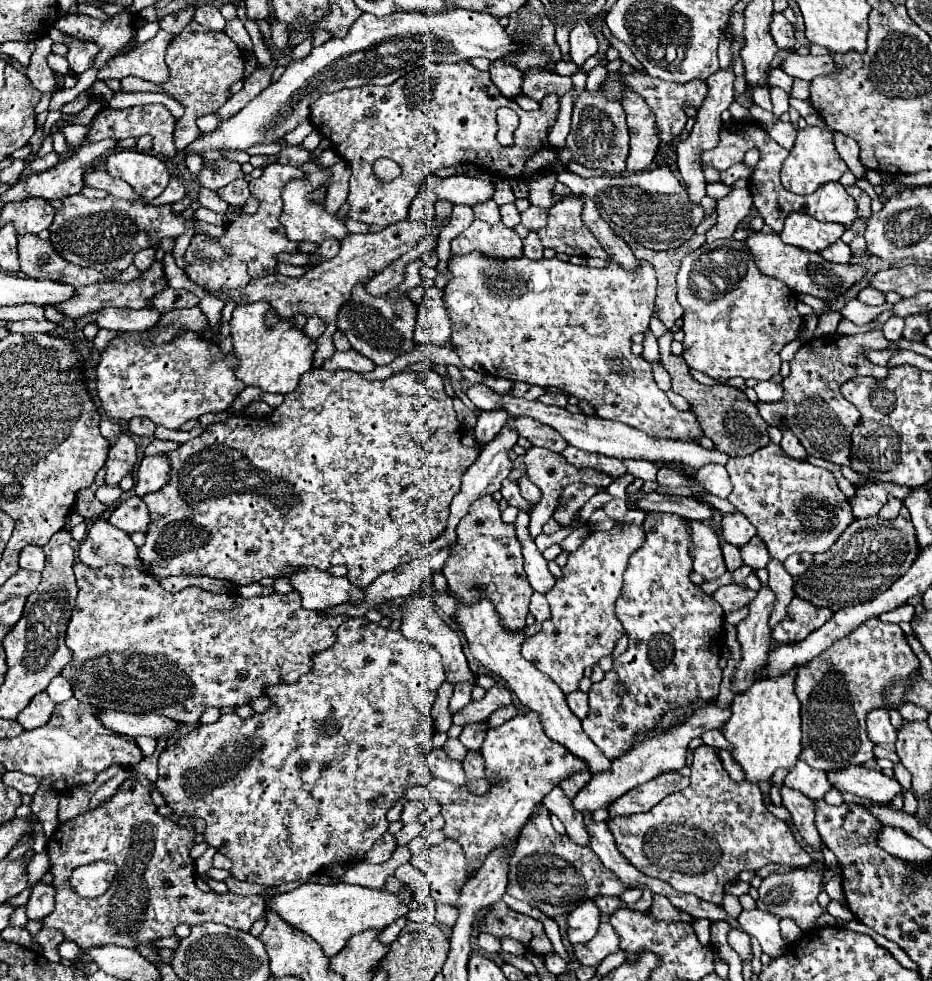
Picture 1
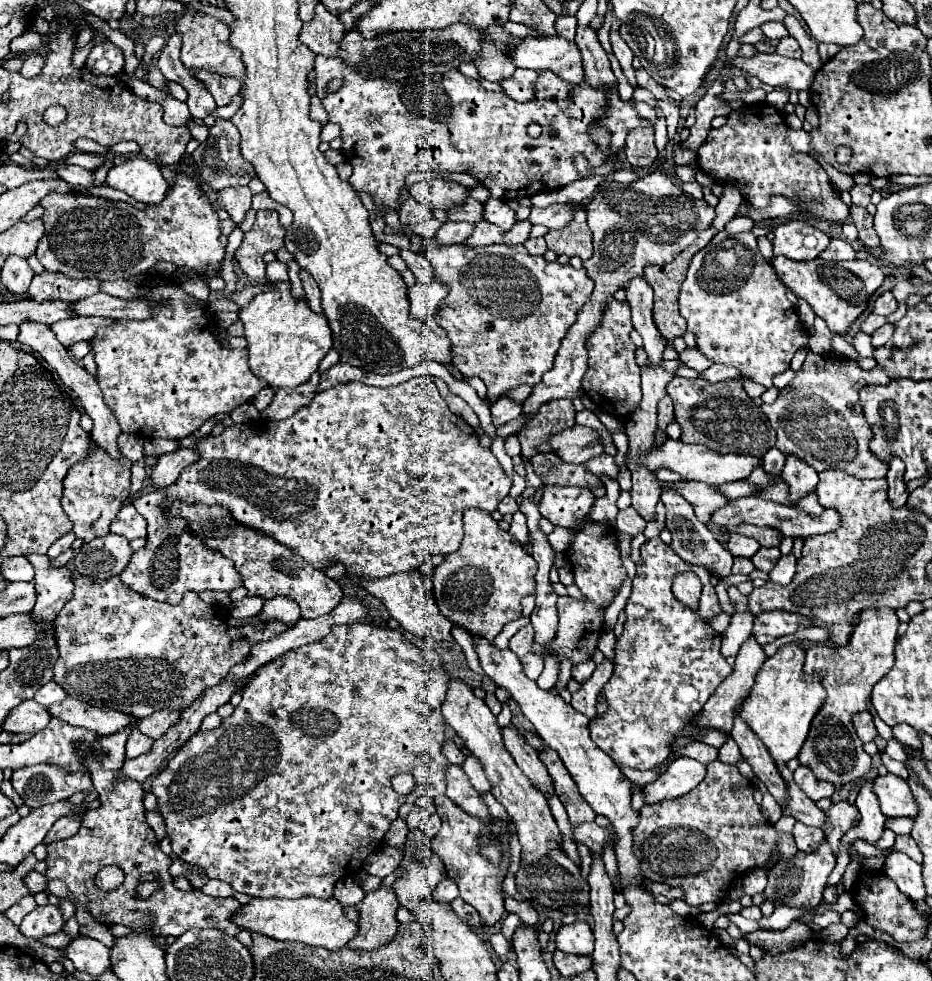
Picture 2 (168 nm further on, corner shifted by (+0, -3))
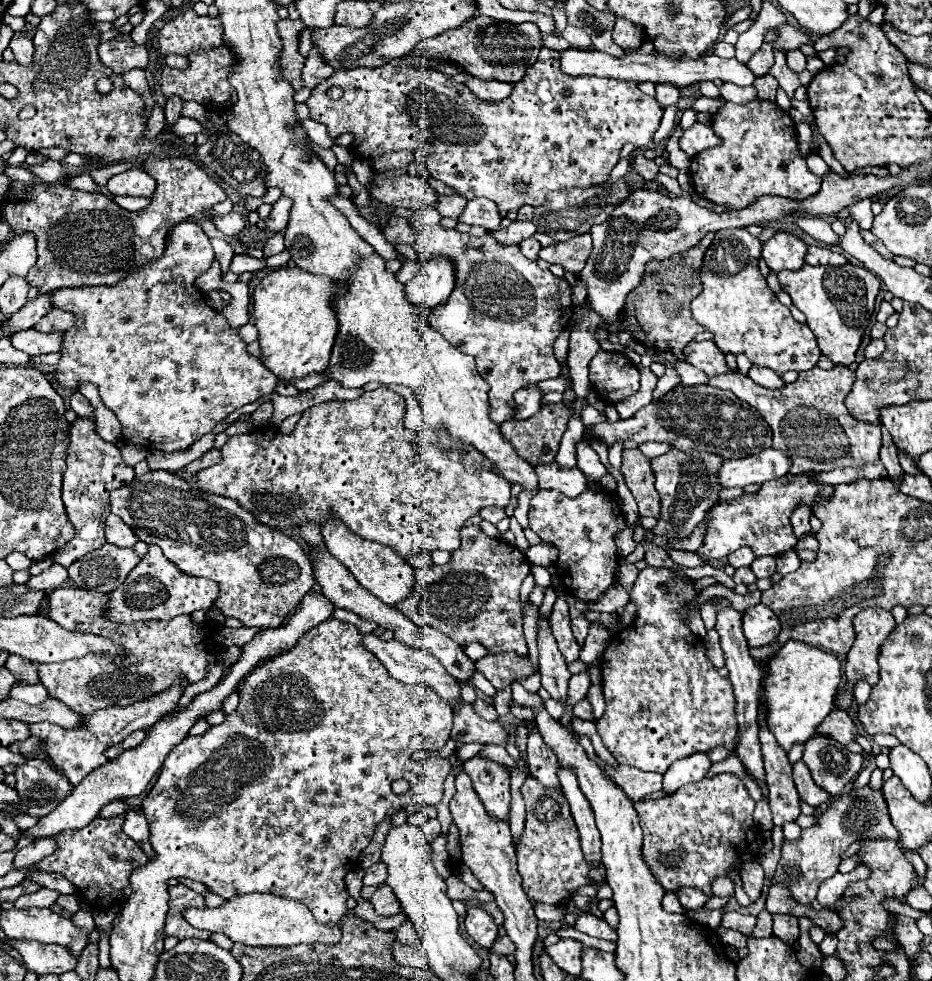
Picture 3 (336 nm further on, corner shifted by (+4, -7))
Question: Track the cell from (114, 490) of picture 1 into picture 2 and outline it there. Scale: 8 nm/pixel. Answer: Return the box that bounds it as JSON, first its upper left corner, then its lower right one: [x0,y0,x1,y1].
[128,459,146,497]

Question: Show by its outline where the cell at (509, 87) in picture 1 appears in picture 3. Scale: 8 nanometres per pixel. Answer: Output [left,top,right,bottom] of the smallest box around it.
[412,15,542,83]

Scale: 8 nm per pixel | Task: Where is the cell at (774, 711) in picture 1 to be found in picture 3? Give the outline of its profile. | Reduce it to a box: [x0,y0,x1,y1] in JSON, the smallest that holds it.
[762,641,842,751]

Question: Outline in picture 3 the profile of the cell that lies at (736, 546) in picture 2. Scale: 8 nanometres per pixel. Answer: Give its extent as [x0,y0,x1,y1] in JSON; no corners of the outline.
[728,547,756,569]

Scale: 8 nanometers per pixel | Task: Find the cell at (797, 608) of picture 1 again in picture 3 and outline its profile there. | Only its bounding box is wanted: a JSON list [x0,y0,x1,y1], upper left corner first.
[742,605,780,647]

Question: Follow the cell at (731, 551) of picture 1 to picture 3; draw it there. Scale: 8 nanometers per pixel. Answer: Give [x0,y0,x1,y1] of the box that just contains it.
[734,567,756,585]

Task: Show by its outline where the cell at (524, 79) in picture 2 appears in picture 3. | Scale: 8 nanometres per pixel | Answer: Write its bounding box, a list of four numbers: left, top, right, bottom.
[464,77,512,101]

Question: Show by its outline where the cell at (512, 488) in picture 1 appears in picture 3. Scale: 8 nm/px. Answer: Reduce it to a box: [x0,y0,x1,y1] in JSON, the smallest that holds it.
[478,507,506,523]

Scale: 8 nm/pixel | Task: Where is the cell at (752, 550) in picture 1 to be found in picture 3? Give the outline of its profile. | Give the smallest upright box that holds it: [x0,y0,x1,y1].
[750,557,776,579]

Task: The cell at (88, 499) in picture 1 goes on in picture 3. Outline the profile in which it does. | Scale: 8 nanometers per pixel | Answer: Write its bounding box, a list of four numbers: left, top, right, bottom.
[52,417,134,567]

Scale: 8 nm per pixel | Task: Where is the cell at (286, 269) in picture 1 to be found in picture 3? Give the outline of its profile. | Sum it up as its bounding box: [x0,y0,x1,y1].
[230,255,266,275]

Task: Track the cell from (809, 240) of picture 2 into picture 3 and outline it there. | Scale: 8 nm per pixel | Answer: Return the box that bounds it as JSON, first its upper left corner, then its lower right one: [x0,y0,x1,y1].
[762,233,806,273]

